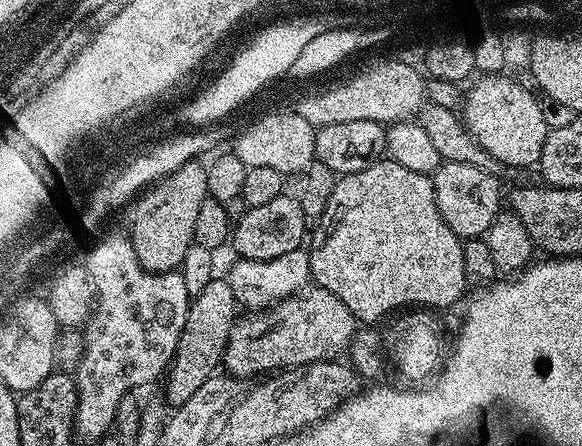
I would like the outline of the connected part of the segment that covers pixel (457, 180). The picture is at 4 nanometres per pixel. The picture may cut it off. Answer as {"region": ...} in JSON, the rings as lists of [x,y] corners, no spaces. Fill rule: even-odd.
{"region":[[[462,161],[441,162],[440,166],[432,172],[430,178],[434,185],[434,201],[438,201],[438,213],[454,229],[456,236],[461,239],[478,239],[487,235],[494,217],[502,210],[502,191],[497,176],[491,171],[478,165],[462,165]]]}

